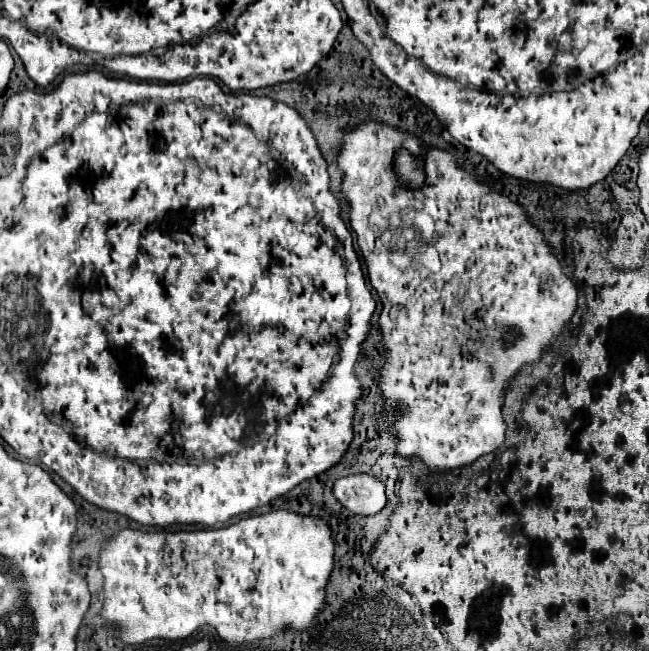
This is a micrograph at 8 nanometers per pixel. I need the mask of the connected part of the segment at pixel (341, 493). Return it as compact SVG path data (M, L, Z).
M371 474L339 478L333 486L333 494L343 504L343 508L359 516L377 514L385 506L385 482Z

